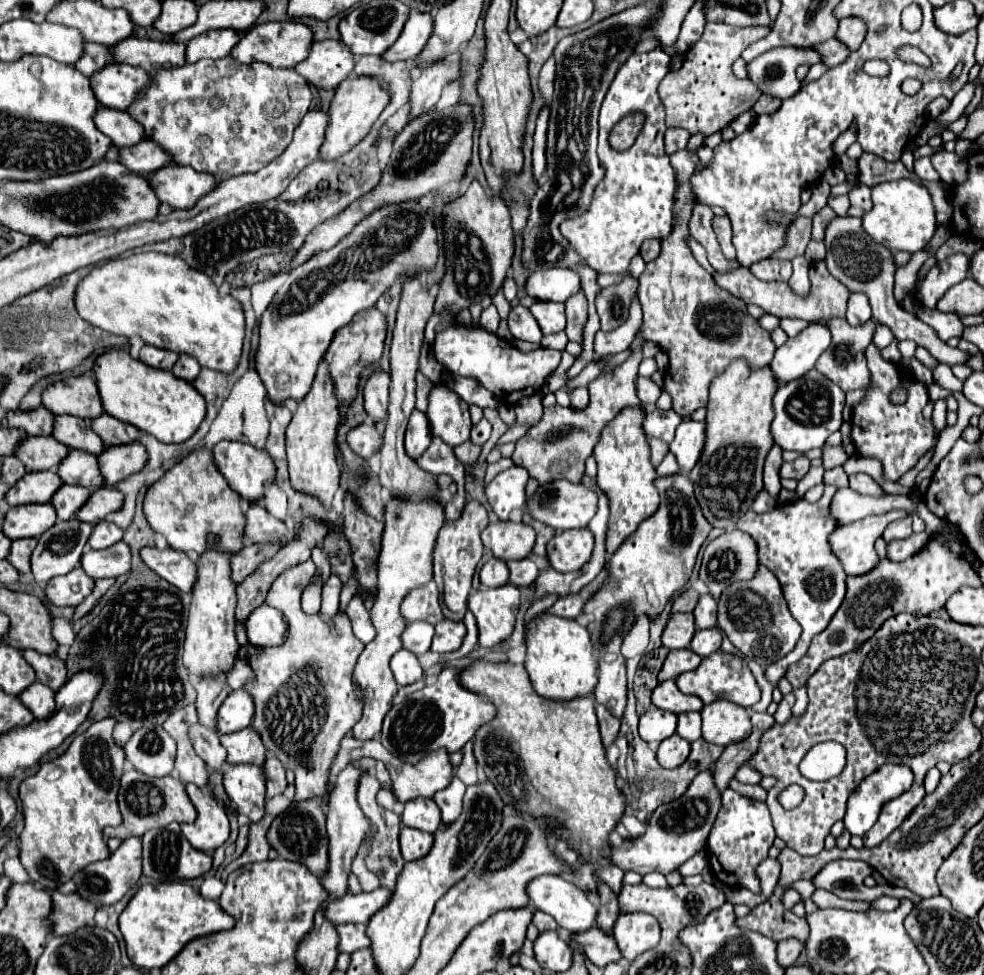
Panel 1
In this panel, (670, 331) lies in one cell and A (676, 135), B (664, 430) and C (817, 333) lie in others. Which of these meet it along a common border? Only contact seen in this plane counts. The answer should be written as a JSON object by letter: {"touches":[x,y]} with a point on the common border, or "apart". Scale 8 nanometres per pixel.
{"A":{"touches":[678,150]},"B":{"touches":[676,412]},"C":{"touches":[773,356]}}

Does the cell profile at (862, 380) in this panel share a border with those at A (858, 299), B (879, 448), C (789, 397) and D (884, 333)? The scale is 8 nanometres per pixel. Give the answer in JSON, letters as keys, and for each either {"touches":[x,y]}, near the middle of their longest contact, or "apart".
{"A":{"touches":[858,324]},"B":{"touches":[868,368]},"C":{"touches":[830,379]},"D":{"touches":[873,331]}}

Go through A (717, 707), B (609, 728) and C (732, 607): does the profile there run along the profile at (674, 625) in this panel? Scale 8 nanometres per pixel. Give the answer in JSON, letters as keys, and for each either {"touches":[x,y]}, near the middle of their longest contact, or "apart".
{"A":"apart","B":"apart","C":"apart"}

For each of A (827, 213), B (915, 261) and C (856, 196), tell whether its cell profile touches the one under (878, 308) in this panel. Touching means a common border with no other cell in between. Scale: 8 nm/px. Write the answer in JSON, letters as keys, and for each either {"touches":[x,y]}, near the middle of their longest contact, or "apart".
{"A":{"touches":[826,226]},"B":{"touches":[893,286]},"C":{"touches":[854,215]}}

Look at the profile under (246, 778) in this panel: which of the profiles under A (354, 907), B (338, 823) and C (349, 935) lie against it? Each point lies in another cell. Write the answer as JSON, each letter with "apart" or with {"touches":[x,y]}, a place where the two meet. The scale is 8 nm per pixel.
{"A":"apart","B":"apart","C":"apart"}

